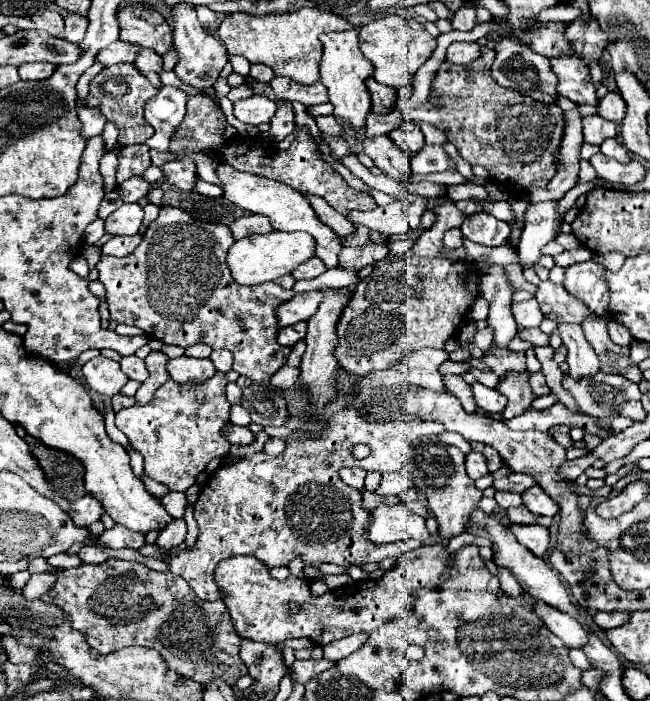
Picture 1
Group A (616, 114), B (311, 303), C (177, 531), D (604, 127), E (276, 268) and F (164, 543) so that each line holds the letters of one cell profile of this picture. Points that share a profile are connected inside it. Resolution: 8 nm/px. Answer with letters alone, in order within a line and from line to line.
A
B
C F
D
E

